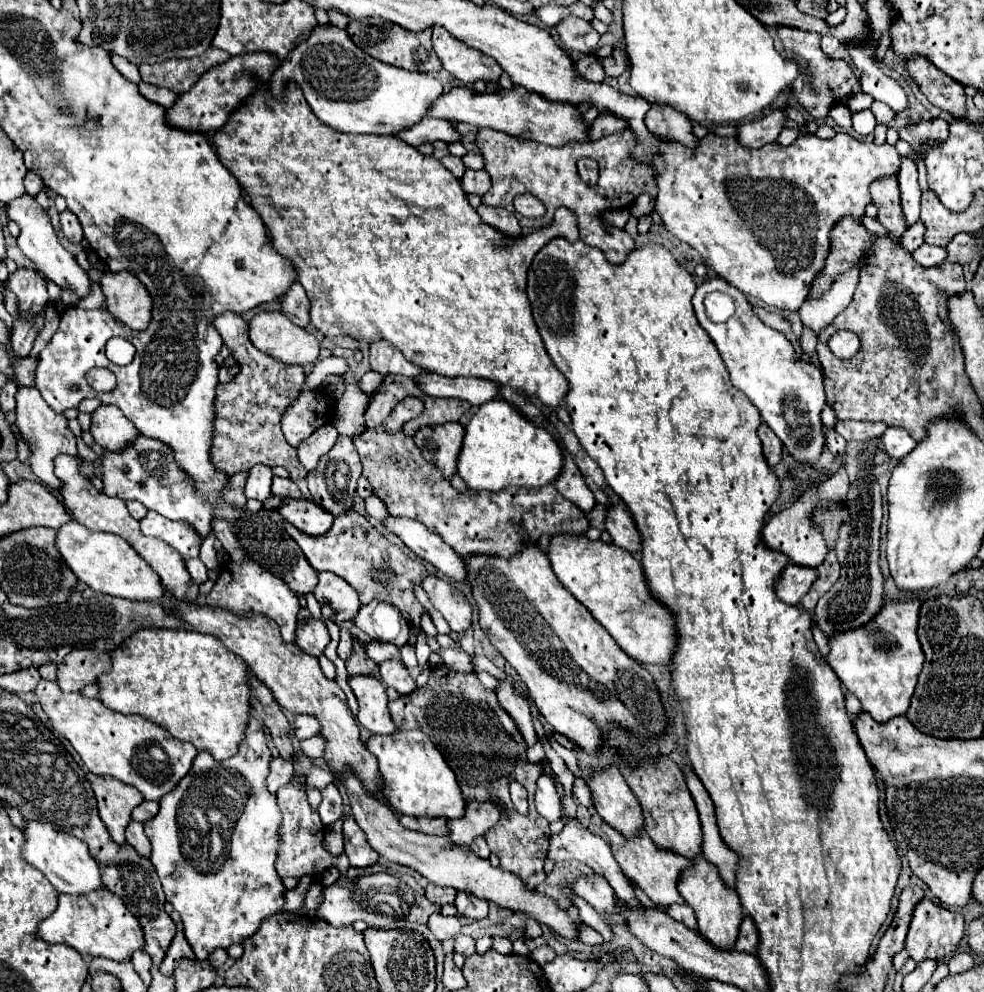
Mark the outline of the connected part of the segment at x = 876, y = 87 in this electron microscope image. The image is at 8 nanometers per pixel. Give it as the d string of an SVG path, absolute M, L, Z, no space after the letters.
M865 43L865 51L861 51L861 47L847 47L847 51L853 57L855 69L861 75L863 93L869 93L875 101L887 103L893 111L907 109L909 99L907 99L905 89L893 77L889 77L881 71L877 61L869 55L869 51L873 51L873 47L875 47L875 43Z

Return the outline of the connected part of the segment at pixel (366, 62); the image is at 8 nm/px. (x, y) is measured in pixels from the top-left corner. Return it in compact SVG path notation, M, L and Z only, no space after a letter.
M331 25L317 27L305 43L297 45L287 59L275 67L269 79L271 93L281 97L279 93L291 79L303 89L313 113L341 133L397 135L419 123L443 93L443 85L435 77L381 63L365 55L365 51L349 39L347 31Z

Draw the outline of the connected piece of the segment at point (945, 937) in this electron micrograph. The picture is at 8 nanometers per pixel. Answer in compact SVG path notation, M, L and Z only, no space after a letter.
M923 899L913 911L913 921L911 921L911 927L909 927L909 933L907 933L905 949L909 951L911 959L915 959L917 963L921 963L925 959L941 961L957 949L957 945L963 937L963 931L965 931L963 915L947 911L941 905L933 903L931 899Z

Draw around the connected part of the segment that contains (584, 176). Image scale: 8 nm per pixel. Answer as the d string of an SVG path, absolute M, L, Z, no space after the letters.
M583 157L577 162L577 170L581 179L588 185L594 186L599 178L599 166L591 158Z

